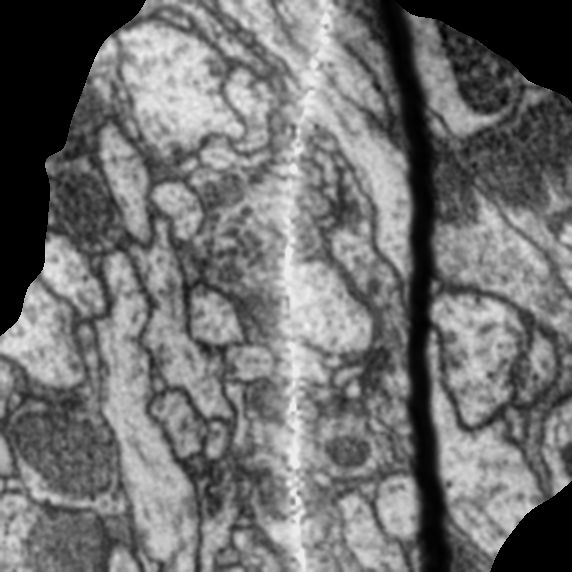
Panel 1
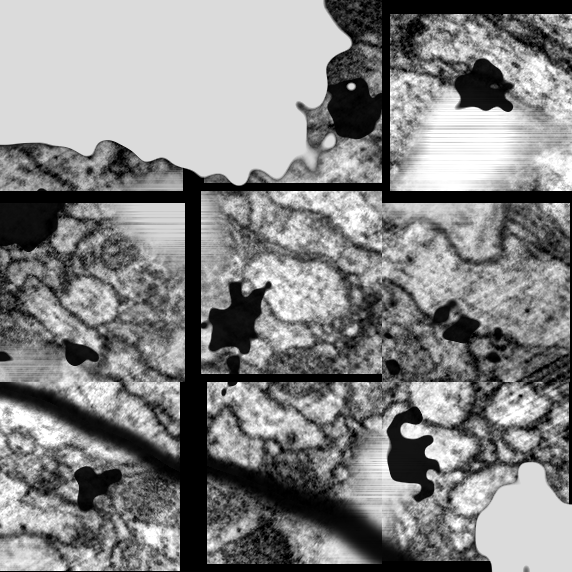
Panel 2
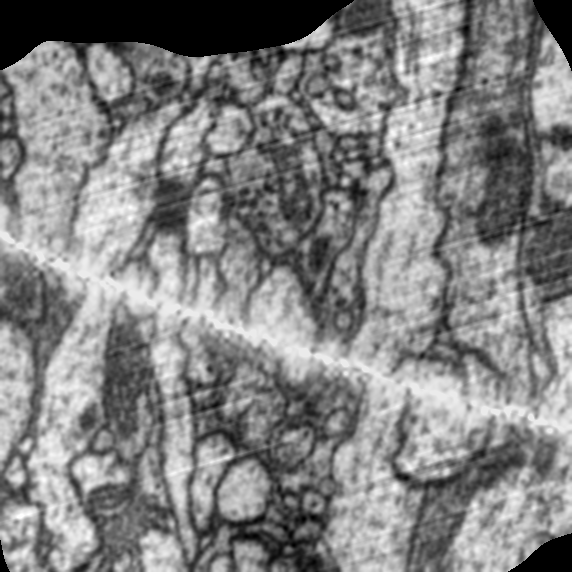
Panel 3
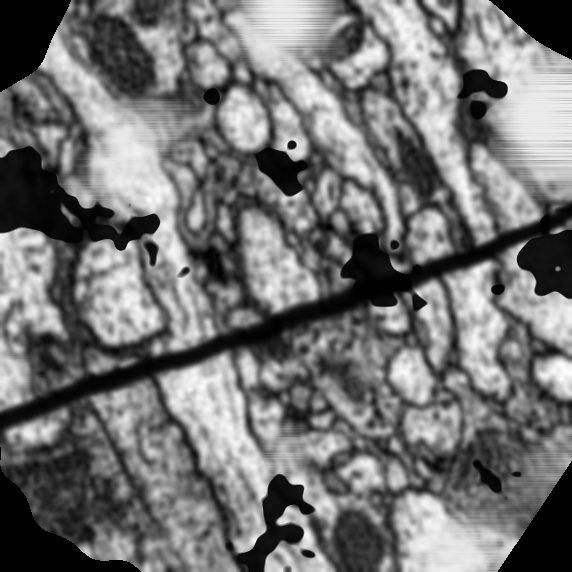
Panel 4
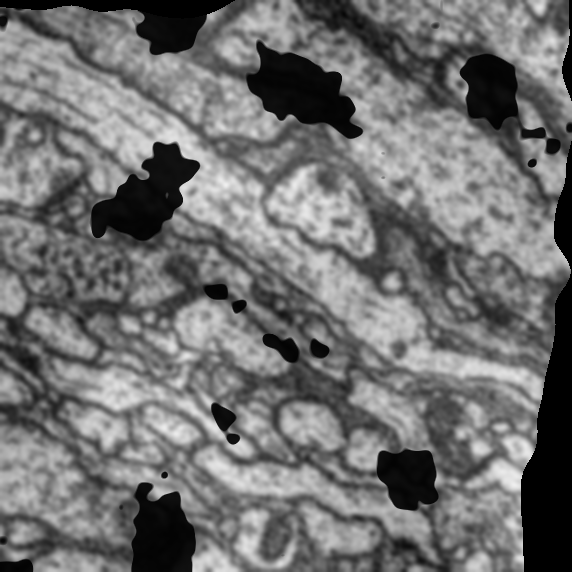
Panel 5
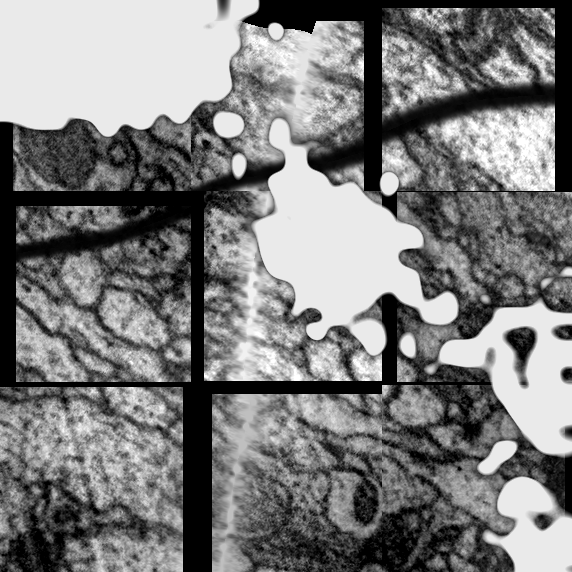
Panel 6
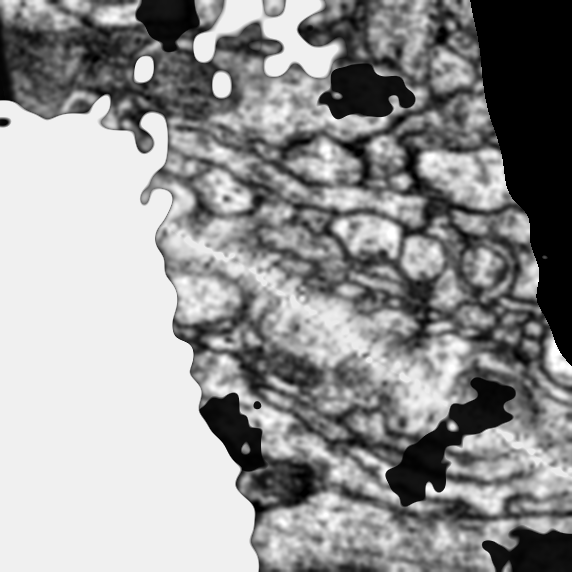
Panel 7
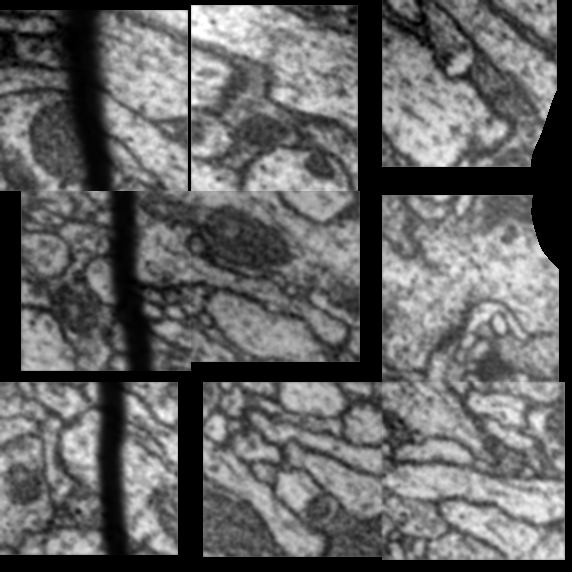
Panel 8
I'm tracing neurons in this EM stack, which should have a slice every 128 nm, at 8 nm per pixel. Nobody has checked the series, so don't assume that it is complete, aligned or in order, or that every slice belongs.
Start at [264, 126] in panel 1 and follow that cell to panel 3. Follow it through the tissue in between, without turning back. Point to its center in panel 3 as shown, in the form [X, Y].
[358, 46]

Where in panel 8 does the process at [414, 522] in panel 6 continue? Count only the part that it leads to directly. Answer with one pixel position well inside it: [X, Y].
[382, 528]

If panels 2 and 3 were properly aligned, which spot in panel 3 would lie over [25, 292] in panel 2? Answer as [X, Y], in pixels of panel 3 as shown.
[219, 65]

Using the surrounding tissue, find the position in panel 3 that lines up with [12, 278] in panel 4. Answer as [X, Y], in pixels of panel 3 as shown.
[523, 472]

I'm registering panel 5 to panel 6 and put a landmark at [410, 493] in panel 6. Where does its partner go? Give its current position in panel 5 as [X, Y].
[343, 533]

